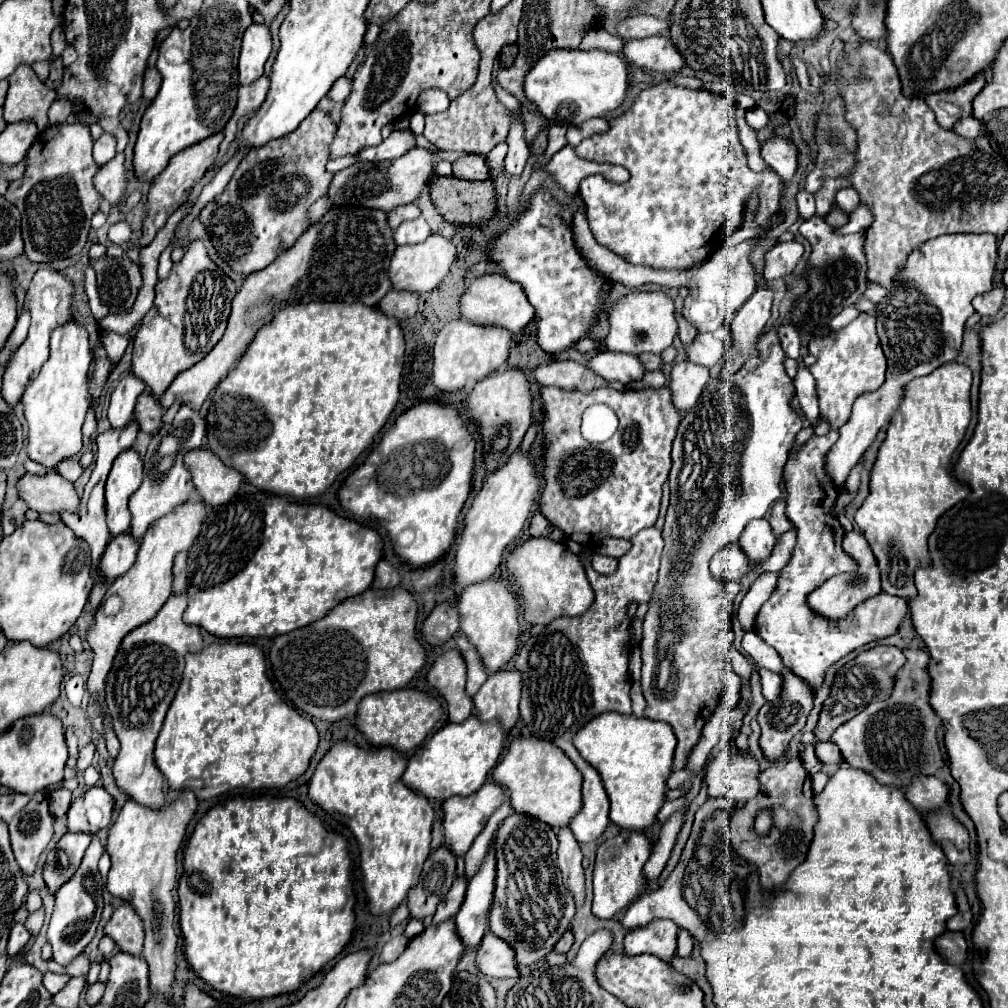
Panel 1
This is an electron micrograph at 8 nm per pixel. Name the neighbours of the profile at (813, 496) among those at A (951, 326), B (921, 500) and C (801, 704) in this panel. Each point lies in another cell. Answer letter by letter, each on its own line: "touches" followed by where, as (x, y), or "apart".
A: touches (825, 460)
B: touches (895, 595)
C: touches (800, 678)

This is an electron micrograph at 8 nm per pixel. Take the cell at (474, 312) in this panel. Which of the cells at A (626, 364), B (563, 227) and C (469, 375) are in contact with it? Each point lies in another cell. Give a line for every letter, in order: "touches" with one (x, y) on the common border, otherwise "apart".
A: apart
B: touches (520, 286)
C: touches (486, 326)

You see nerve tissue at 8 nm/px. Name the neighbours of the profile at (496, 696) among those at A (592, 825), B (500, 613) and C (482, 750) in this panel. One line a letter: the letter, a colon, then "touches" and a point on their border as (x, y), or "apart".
A: touches (520, 692)
B: touches (496, 671)
C: touches (490, 721)

